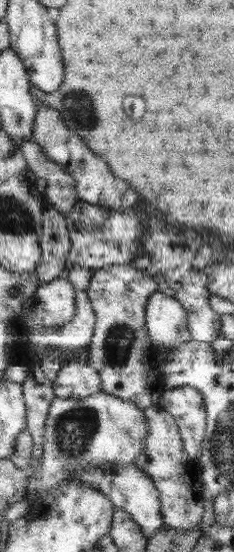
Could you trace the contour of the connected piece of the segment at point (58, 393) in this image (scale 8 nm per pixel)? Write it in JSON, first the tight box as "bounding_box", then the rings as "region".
{"bounding_box":[49,349,102,398],"region":[[[88,349],[62,353],[57,379],[49,382],[55,397],[86,398],[102,391],[102,376],[89,363]]]}

